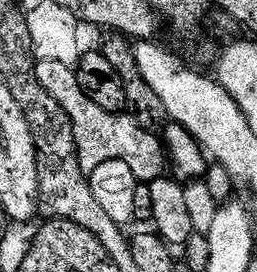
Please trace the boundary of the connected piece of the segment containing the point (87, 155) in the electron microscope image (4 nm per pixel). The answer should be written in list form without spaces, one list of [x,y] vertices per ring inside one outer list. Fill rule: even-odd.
[[[44,57],[35,58],[34,68],[36,69],[36,81],[48,89],[51,97],[56,97],[56,105],[68,113],[68,121],[72,121],[72,133],[76,141],[76,157],[80,161],[80,169],[90,172],[100,165],[100,161],[109,159],[119,159],[132,169],[134,178],[139,181],[149,181],[159,178],[163,174],[162,170],[167,170],[168,155],[164,150],[164,143],[158,139],[153,130],[149,127],[141,127],[129,113],[105,112],[100,106],[94,105],[81,92],[80,85],[77,84],[75,68],[61,61]]]

